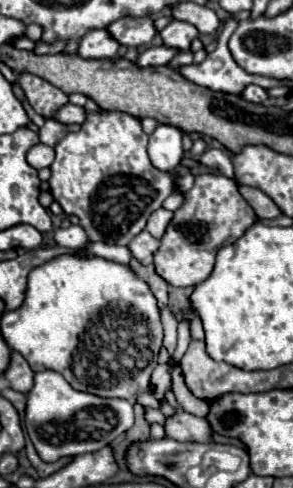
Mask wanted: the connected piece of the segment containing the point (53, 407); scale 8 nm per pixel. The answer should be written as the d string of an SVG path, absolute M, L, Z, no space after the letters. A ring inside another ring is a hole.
M35 373L35 385L27 393L25 429L39 457L47 463L61 457L75 457L99 451L133 425L133 405L125 399L103 399L91 393L75 391L61 373Z

